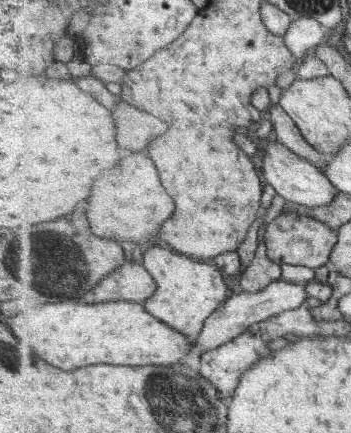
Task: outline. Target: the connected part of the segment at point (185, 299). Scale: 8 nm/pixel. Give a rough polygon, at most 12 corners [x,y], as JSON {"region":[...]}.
{"region":[[143,251],[148,313],[193,339],[231,294],[213,263]]}

